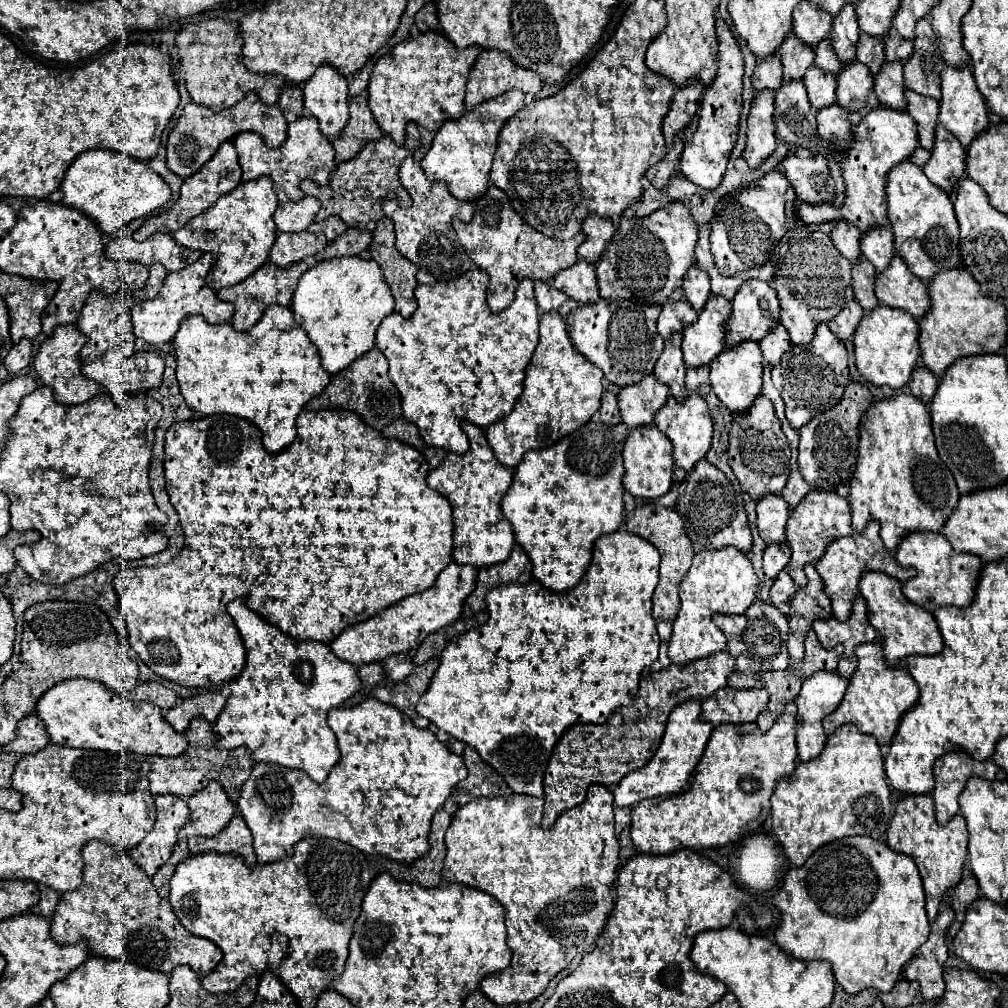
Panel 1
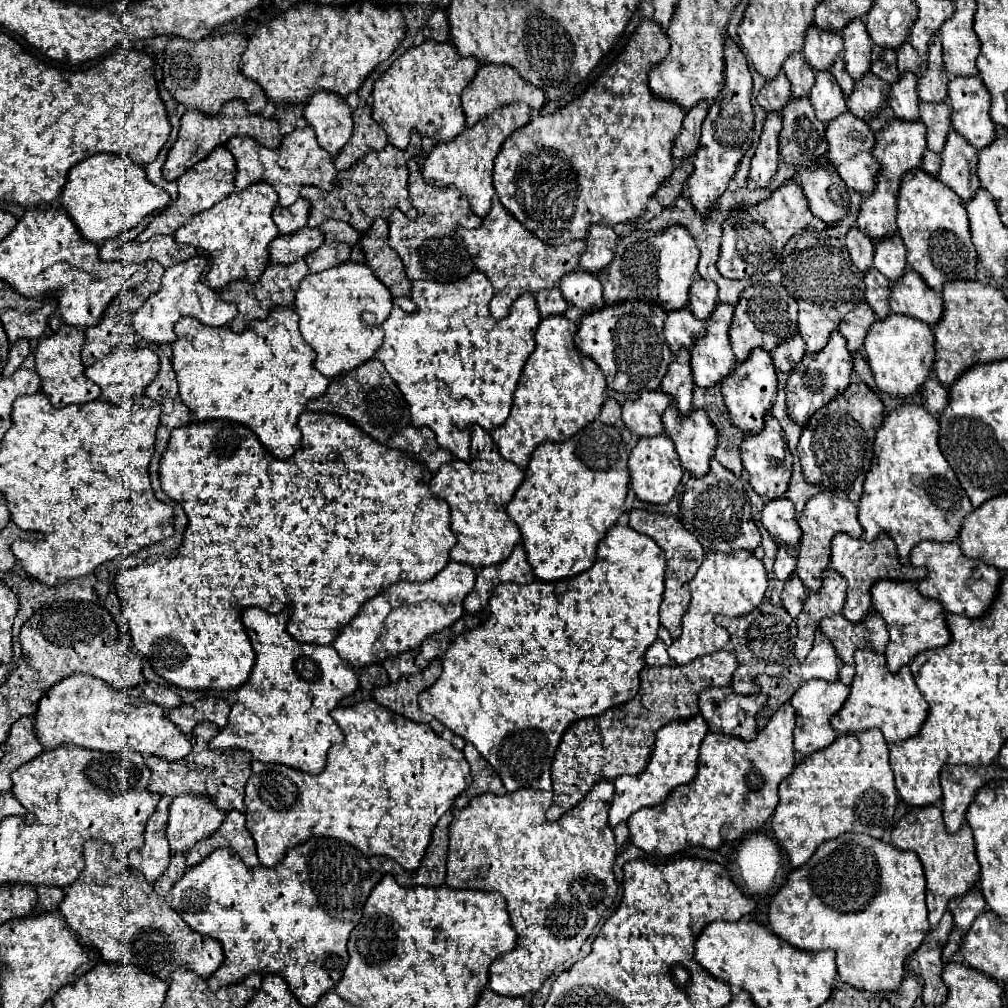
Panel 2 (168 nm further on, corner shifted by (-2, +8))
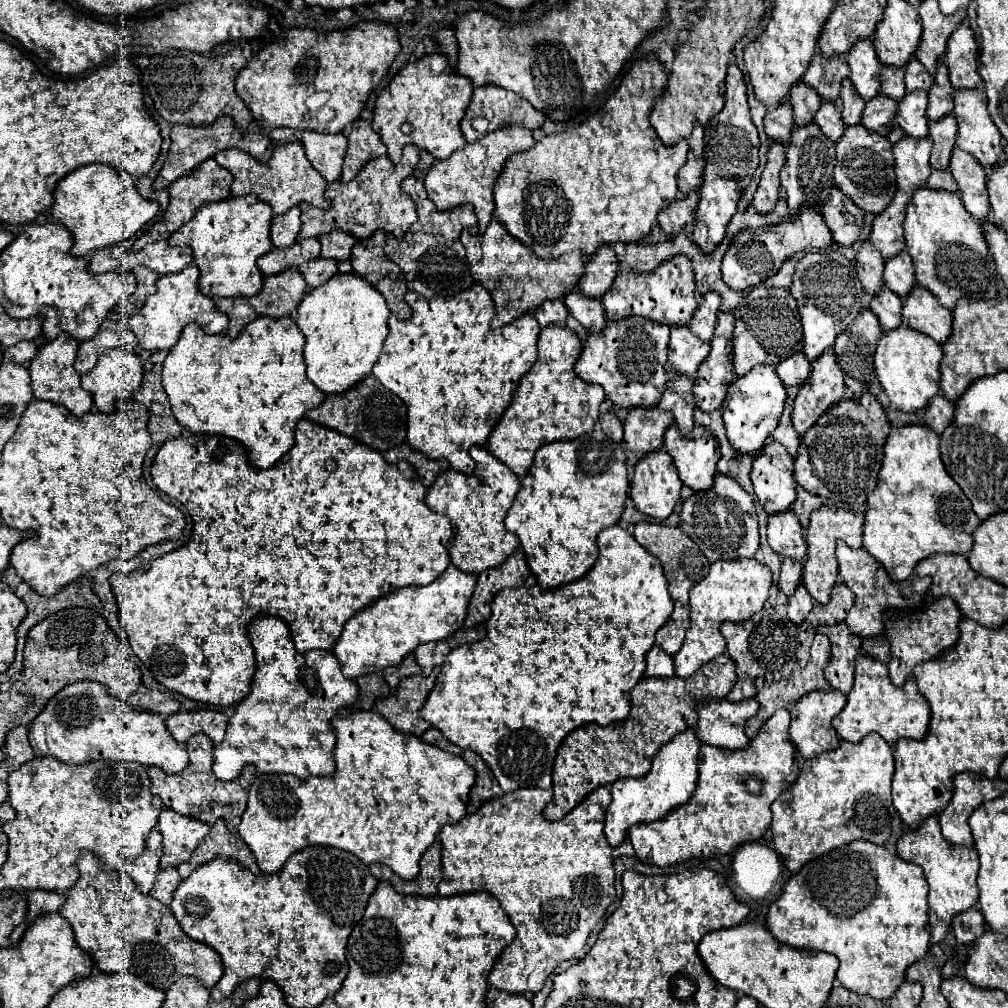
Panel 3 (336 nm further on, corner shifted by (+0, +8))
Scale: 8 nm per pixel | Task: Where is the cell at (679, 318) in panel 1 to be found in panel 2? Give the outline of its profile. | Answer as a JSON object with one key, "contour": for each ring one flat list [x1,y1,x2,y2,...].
{"contour":[[684,307,682,311,670,311,664,323,664,337,672,353,678,353,678,349,682,347,692,349,694,335,702,335,704,331,706,331,706,323,696,319,688,307]]}

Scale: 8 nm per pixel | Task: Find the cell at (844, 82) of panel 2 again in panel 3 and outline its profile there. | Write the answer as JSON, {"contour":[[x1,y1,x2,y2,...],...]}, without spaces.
{"contour":[[850,79,844,81,842,89,840,89,840,99,844,103,842,109,842,117,846,125,860,125,862,123,862,111,864,111,864,99,860,99,860,95,856,95,856,89,852,87]]}

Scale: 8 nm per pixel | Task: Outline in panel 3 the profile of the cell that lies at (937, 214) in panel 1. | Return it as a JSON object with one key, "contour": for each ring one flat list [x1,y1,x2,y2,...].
{"contour":[[918,189,906,209,904,237,918,283,934,293,946,309,954,309,960,299,988,301,998,297,996,263,992,273,992,255,984,241,982,225,968,215,958,193]]}

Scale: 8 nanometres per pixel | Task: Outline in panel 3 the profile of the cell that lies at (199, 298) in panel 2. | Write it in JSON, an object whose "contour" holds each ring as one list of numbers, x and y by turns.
{"contour":[[188,265,180,273,164,275,156,281,156,293,148,297,146,305,140,309,138,315,130,317,130,331,136,335,138,343,148,351,160,351,160,349,172,349,182,333,182,329,188,323,198,323,208,335,222,333,228,327,228,315,220,313,214,307,214,301,206,295,202,295,196,287,198,281,198,267]]}

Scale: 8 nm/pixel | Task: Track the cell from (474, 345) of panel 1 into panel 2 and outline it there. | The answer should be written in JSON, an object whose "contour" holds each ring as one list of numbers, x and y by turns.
{"contour":[[472,271,466,279,458,279,458,281,454,281,454,283,434,283,434,281,414,281,412,283,412,299,414,299,414,303,418,305,416,307,416,311,414,313,402,313,402,309,400,307,394,307,392,309,392,313,390,313,390,317,384,321,384,325,382,325,382,329,384,329,384,341,382,341,382,345,378,347,378,351,376,351,376,359,378,361,382,361,384,363,384,367,386,367,386,371,390,373,390,377,396,381,396,385,398,385,398,389,402,391,402,395,404,395,404,399,408,401,408,405,410,405,410,415,412,415,412,425,416,425,416,427,420,427,420,425,426,425,426,427,430,427,432,431,434,431,434,435,436,435,436,441,438,441,438,445,442,445,444,449,448,449,456,459,460,459,460,461,468,461,470,459,470,425,482,425,482,427,486,427,486,431,490,431,492,427,498,427,500,423,504,423,506,421,506,417,510,415,510,409,512,409,512,395,514,395,514,391,516,391,516,383,518,383,518,379,520,379,520,375,522,375,522,369,524,369,524,363,526,363,526,359,530,357,530,353,534,351,534,331,536,331,536,325,540,323,540,315,538,315,538,311,536,311,536,303,534,303,534,295,530,295,530,293,526,293,526,295,520,295,514,303,512,303,512,307,510,307,510,313,504,317,504,319,494,319,492,315,490,315,490,309,488,309,488,305,490,305,490,299,492,299,492,285,490,285,490,281,486,279,486,275,482,273,482,271]]}

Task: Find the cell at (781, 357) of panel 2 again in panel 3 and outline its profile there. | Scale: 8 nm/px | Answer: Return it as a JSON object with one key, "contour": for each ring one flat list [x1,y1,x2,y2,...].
{"contour":[[796,353,796,355,788,357,786,361,778,363,778,367,776,367,776,373,782,379,782,383,794,385,794,387,800,387,808,379,810,371,812,371,812,365,804,353]]}

